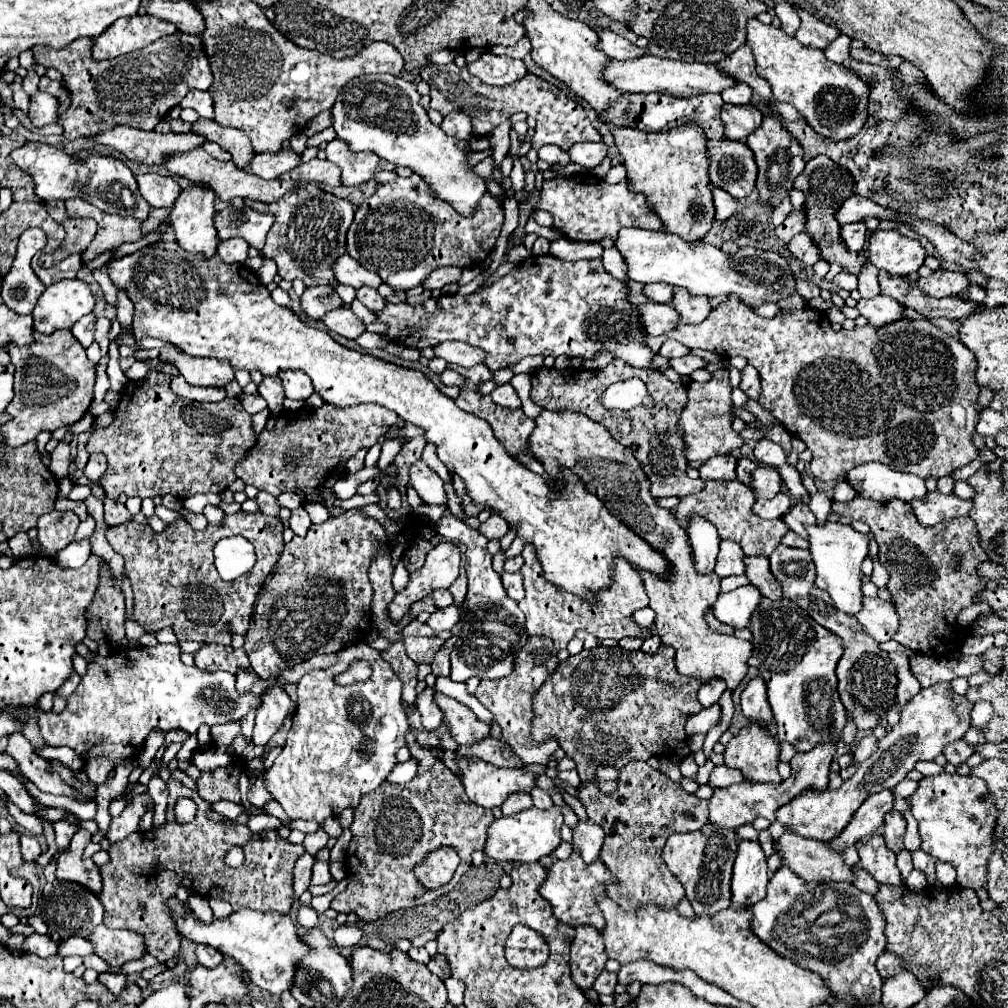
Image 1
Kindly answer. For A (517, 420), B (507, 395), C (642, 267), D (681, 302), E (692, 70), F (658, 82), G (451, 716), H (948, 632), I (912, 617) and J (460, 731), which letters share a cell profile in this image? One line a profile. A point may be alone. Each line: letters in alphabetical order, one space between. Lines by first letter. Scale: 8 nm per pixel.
A
B
C
D
E F
G J
H I

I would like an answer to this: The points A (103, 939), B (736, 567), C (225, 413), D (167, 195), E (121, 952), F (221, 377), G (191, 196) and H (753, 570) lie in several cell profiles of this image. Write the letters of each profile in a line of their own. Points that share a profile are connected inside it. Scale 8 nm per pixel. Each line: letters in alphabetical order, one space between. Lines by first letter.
A E
B
C
D
F
G
H

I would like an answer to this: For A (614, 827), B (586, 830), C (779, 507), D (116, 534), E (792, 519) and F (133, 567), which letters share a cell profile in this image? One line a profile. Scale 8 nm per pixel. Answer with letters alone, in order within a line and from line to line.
A
B
C
D F
E

